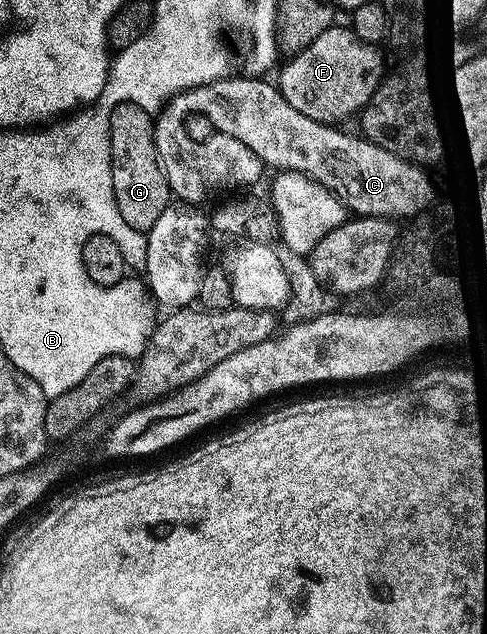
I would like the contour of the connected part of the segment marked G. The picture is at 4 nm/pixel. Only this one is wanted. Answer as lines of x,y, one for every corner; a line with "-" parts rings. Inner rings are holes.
119,103
108,123
108,158
111,160
114,200
121,219
132,232
150,231
157,217
169,205
171,192
159,160
156,126
152,114
132,103

